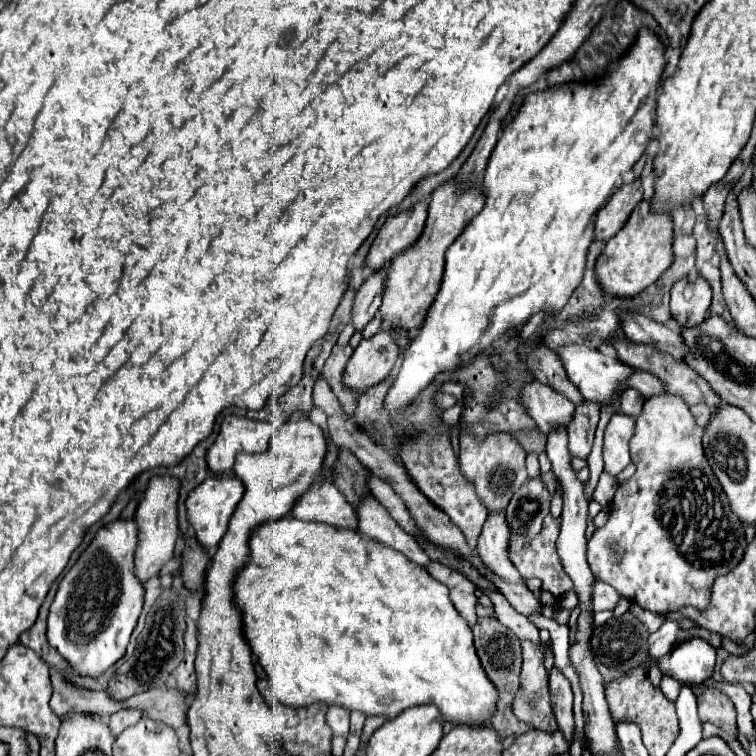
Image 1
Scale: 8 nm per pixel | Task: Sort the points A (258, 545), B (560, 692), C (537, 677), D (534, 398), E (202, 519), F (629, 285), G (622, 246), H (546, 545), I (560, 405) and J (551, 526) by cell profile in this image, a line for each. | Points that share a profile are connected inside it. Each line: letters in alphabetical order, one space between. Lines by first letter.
A
B
C
D I
E
F G
H J

